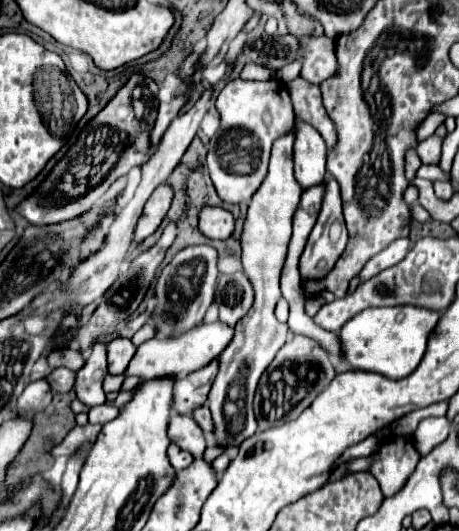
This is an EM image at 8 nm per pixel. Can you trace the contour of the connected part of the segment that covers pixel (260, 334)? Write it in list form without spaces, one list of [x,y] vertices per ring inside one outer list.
[[[289,132],[285,138],[279,138],[273,144],[271,150],[271,162],[269,162],[269,174],[263,180],[261,188],[253,194],[241,246],[243,246],[243,272],[247,274],[249,282],[255,290],[255,302],[251,310],[241,318],[235,326],[233,340],[223,350],[219,358],[219,374],[211,386],[207,406],[213,416],[213,436],[215,444],[221,448],[239,446],[245,438],[253,436],[257,430],[257,422],[253,416],[253,394],[257,388],[257,382],[269,362],[275,358],[277,350],[285,344],[289,326],[279,322],[275,318],[275,306],[281,298],[279,290],[279,278],[287,256],[287,244],[291,238],[291,218],[297,210],[301,186],[295,180],[293,174],[293,132]]]

